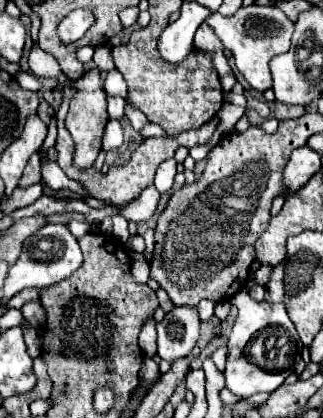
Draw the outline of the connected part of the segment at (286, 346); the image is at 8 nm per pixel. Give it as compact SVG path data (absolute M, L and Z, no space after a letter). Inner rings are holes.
M237 293L235 299L231 299L233 305L237 305L239 315L235 319L233 331L227 341L227 367L225 367L225 381L227 389L235 397L251 397L255 393L273 393L277 387L285 383L285 379L295 371L295 363L301 359L303 343L285 311L285 307L273 305L269 301L253 301L247 293ZM259 339L259 363L255 363L247 351L247 345Z

